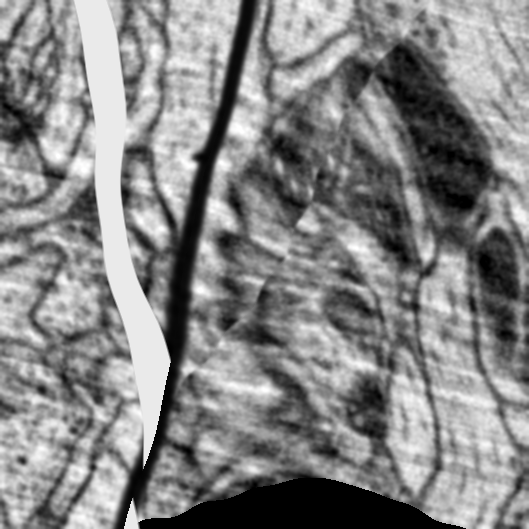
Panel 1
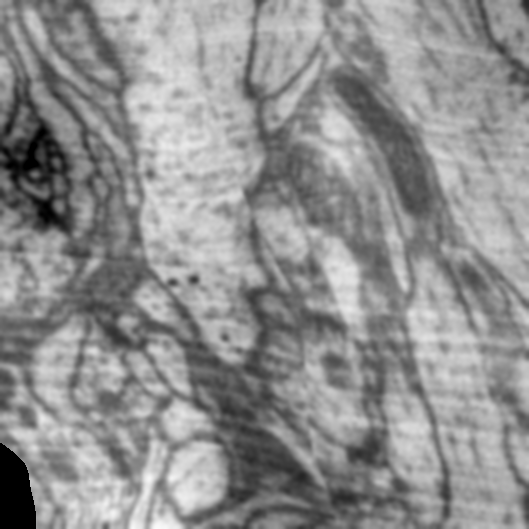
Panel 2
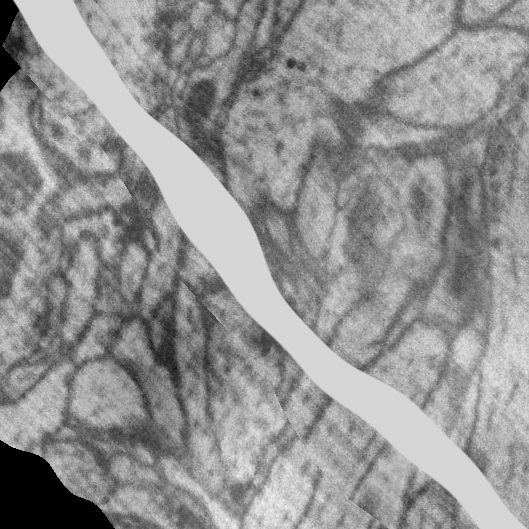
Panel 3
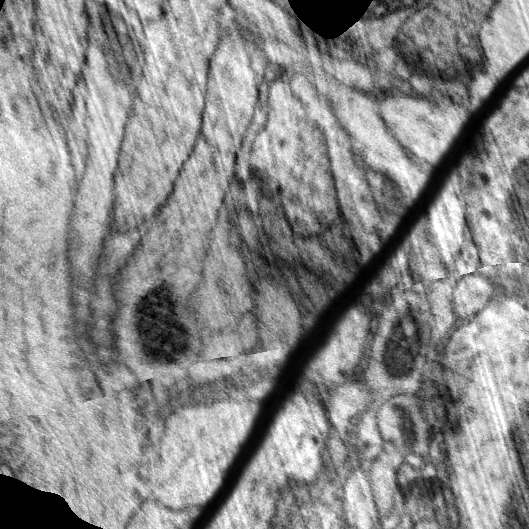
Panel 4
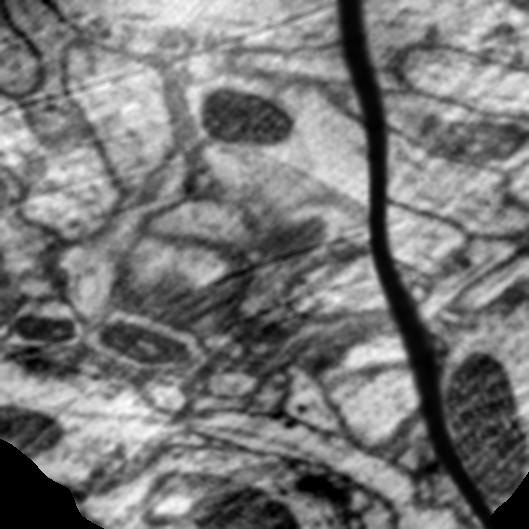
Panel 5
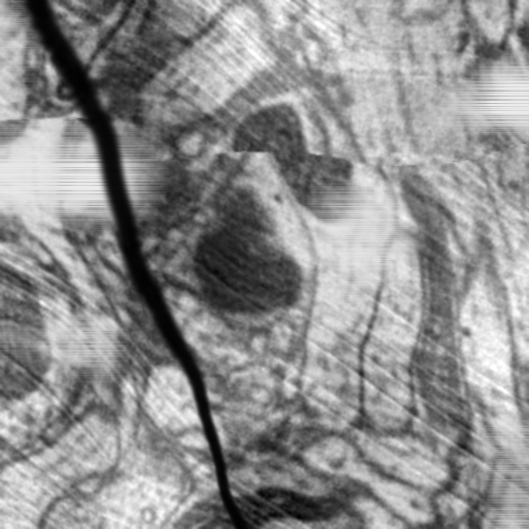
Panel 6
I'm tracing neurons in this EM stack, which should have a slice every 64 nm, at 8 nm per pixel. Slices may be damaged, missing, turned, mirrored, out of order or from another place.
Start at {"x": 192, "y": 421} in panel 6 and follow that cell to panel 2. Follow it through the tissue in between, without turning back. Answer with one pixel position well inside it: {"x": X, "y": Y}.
{"x": 196, "y": 477}

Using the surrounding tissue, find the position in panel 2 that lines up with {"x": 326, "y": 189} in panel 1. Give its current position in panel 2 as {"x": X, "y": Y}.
{"x": 318, "y": 205}

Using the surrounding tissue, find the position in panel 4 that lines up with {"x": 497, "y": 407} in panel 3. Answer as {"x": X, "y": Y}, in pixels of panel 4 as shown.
{"x": 49, "y": 140}

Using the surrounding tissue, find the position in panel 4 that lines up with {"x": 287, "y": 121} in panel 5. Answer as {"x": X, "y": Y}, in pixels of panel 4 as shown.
{"x": 155, "y": 283}

